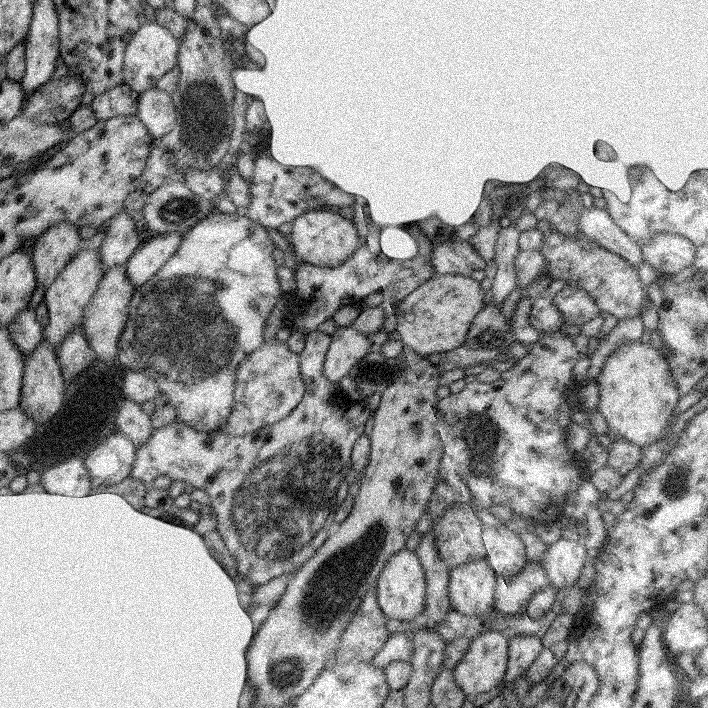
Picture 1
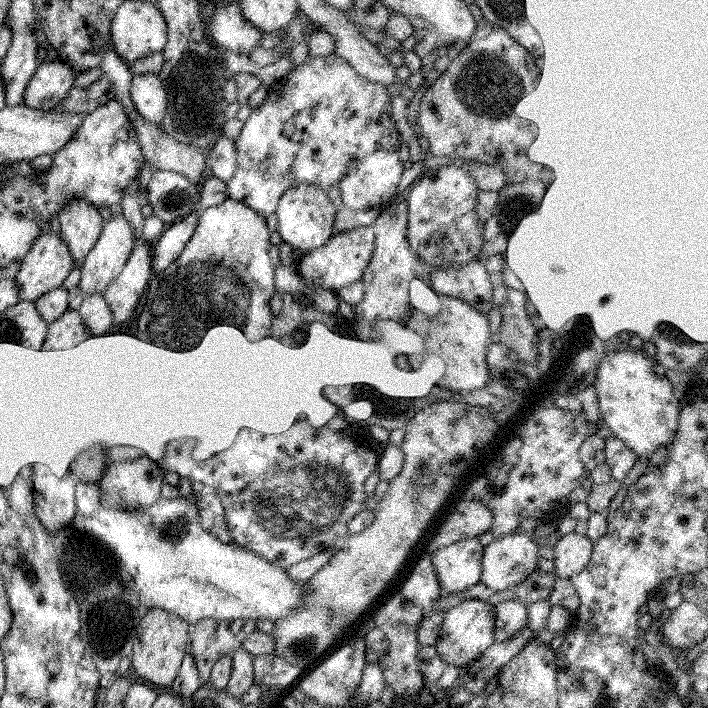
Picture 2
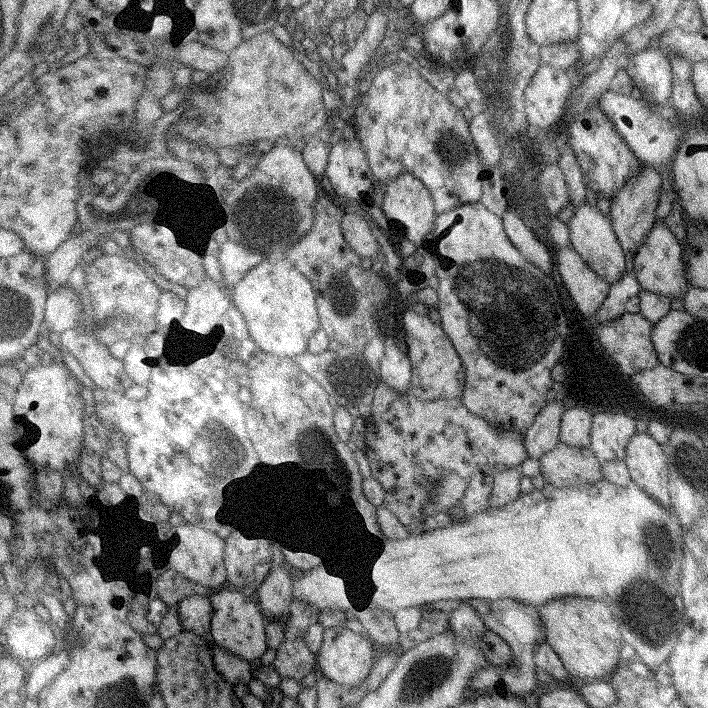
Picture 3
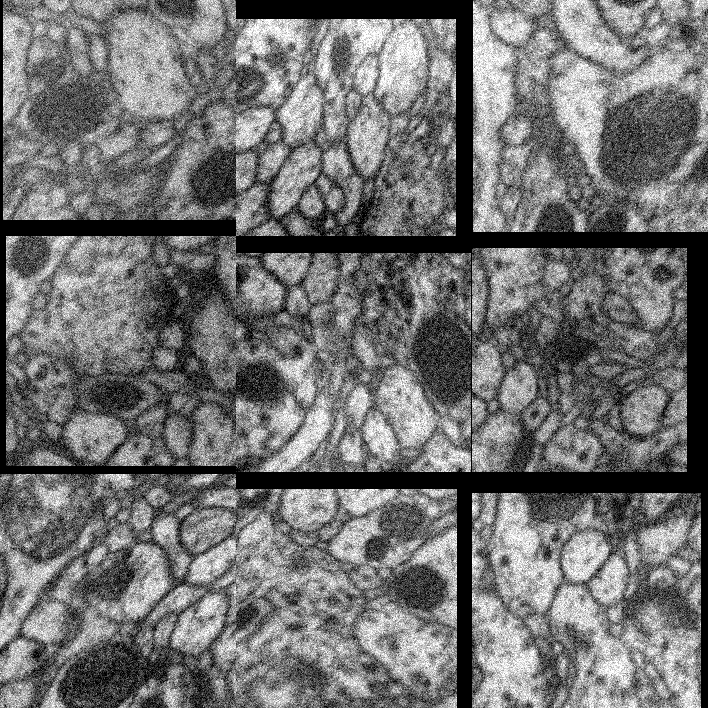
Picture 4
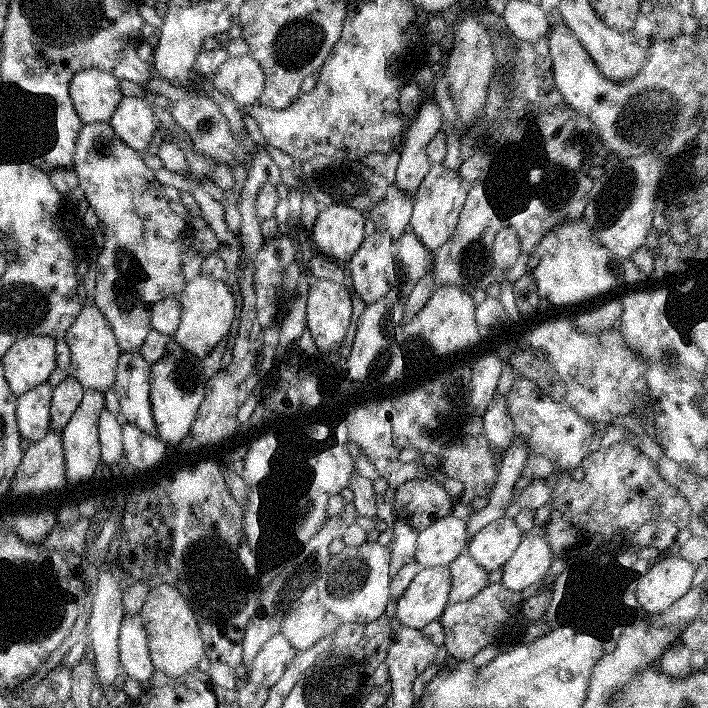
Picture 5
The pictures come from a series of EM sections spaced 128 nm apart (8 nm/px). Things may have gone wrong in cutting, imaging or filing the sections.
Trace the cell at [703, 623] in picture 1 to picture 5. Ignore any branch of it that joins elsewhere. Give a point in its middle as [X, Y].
[668, 578]

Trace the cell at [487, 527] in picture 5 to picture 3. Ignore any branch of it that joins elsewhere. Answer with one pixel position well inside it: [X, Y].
[198, 554]

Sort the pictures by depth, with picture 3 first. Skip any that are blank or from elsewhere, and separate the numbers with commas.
3, 2, 1, 4, 5

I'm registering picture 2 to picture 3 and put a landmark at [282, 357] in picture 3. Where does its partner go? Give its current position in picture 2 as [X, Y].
[450, 389]

